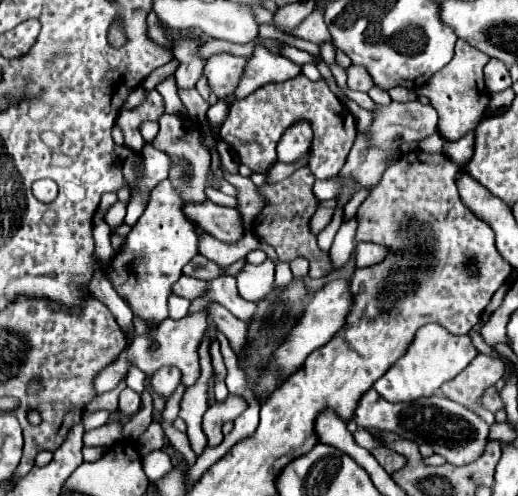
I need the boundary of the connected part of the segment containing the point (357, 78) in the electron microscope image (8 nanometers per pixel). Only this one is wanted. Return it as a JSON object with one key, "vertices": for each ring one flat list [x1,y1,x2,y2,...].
{"vertices":[[351,64,347,68,347,84,351,90,361,90,361,92,369,92,373,88,373,78,371,74,363,68,363,66,355,66]]}

